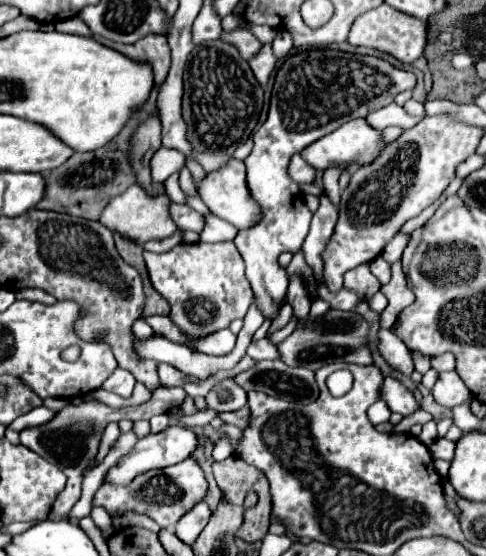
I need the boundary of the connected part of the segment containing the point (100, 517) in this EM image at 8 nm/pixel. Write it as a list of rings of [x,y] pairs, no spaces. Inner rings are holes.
[[[94,507],[90,515],[92,515],[94,523],[104,531],[104,539],[108,539],[108,537],[114,533],[112,523],[110,523],[110,515],[108,515],[108,513],[104,513],[104,511],[102,511],[102,507]]]

